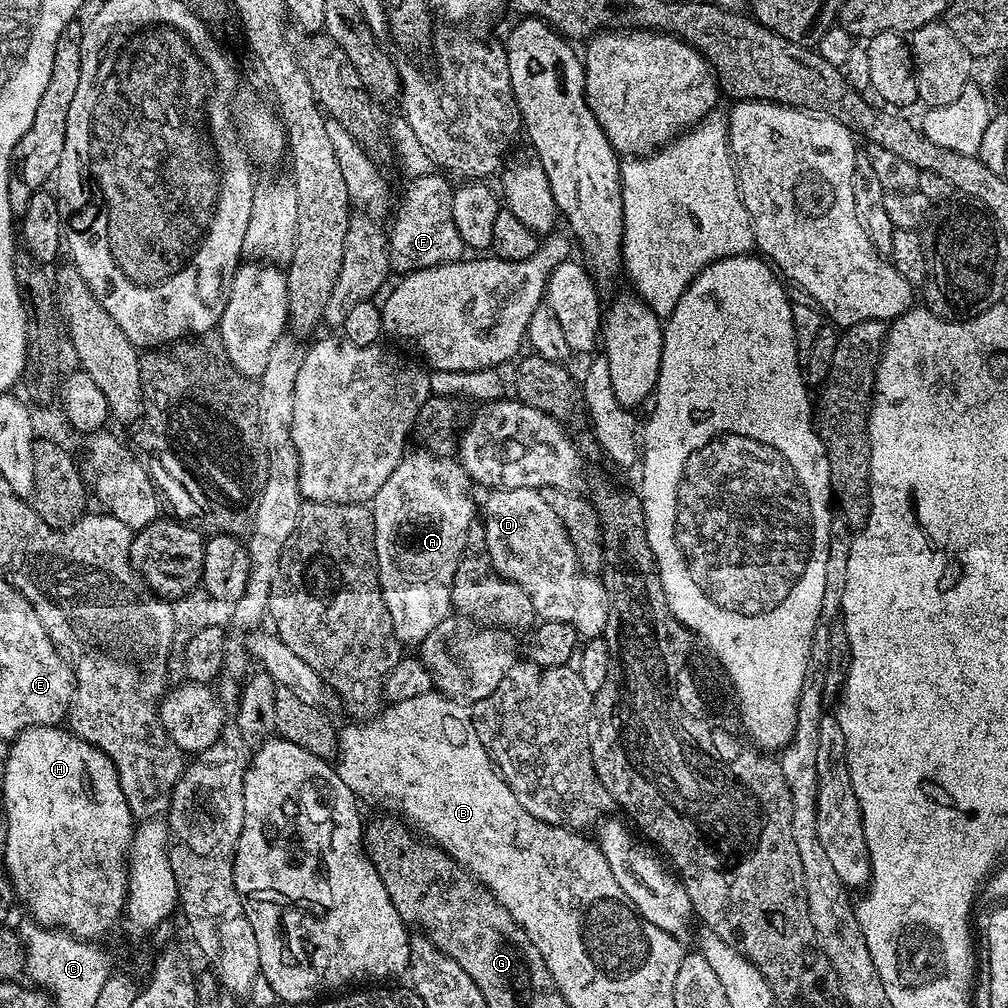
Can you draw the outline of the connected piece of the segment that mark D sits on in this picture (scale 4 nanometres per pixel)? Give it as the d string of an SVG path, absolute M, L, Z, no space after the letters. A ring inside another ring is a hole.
M497 488L489 491L484 500L484 533L488 557L499 576L512 580L530 594L530 602L534 602L534 610L541 621L553 620L566 622L574 626L574 630L584 638L603 637L608 621L608 592L600 576L592 576L580 569L574 546L562 526L558 522L558 514L550 510L546 498L535 488Z

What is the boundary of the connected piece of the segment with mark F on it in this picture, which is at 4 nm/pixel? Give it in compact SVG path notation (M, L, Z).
M433 170L425 176L411 177L404 192L404 201L396 212L396 221L388 237L388 262L393 273L407 274L423 268L433 268L439 264L451 264L463 257L466 245L454 226L452 213L452 193L454 184L447 180L447 175Z

